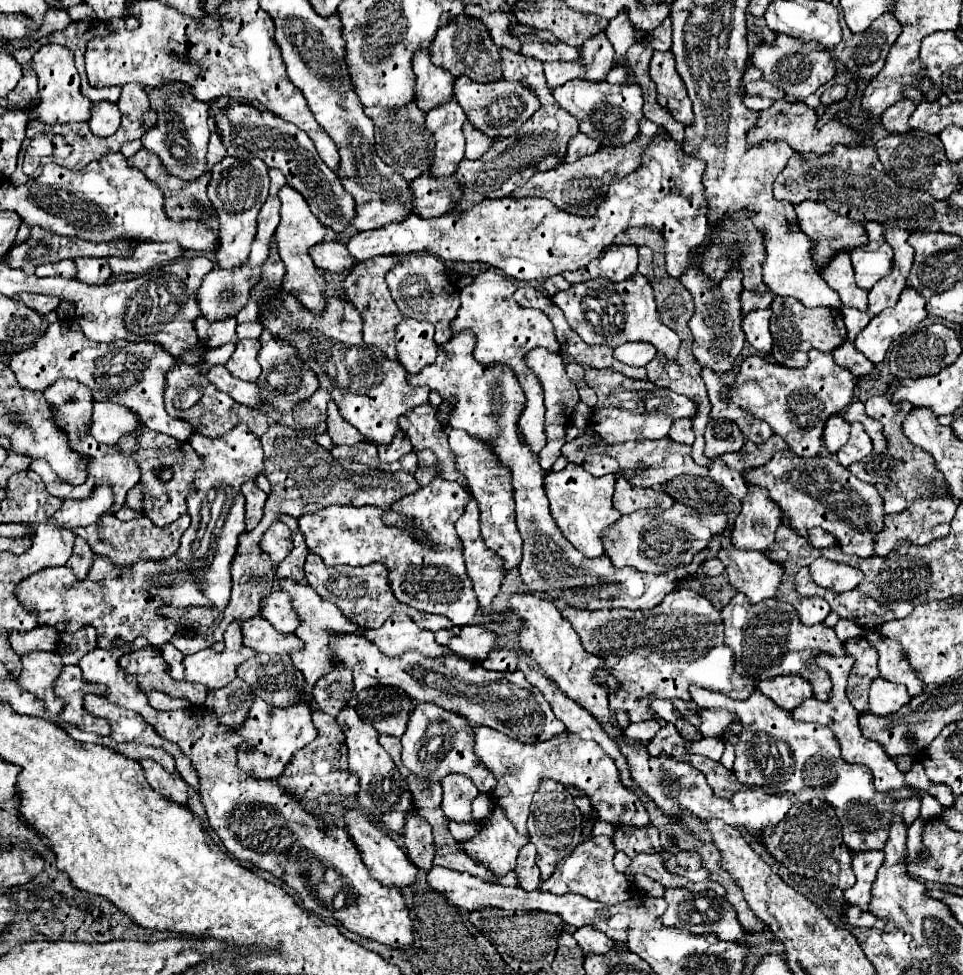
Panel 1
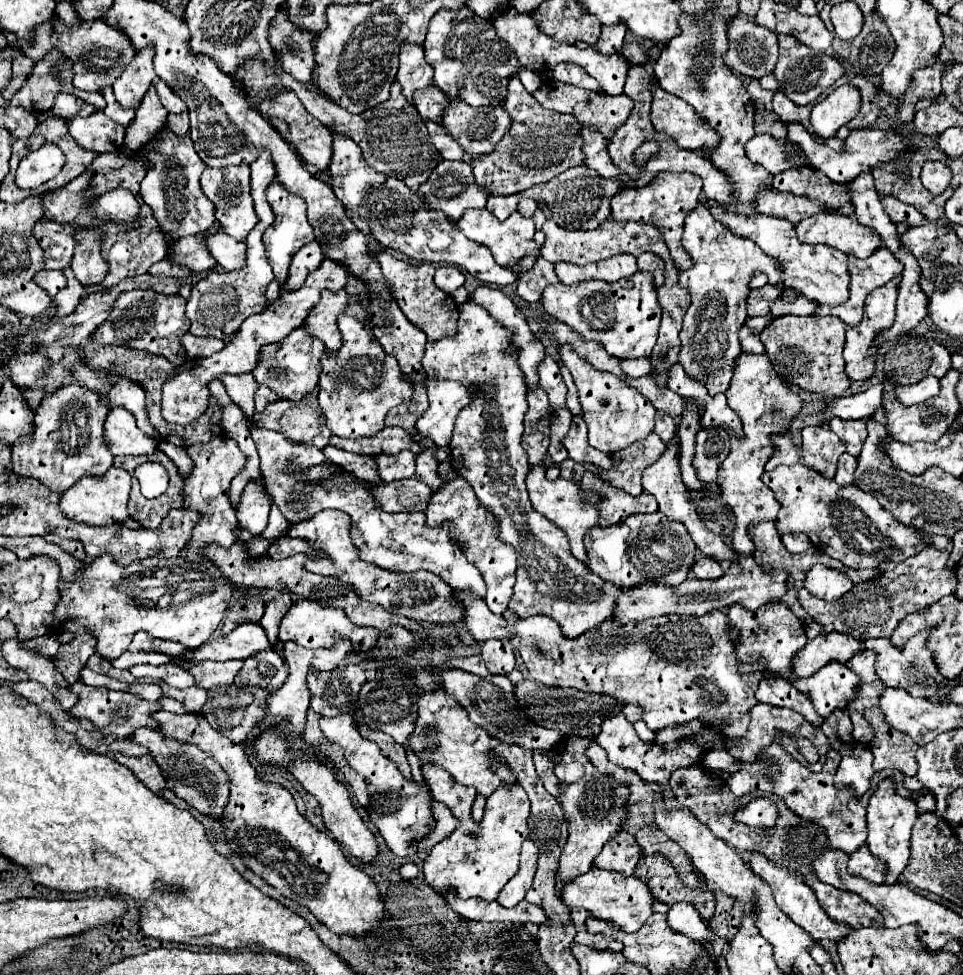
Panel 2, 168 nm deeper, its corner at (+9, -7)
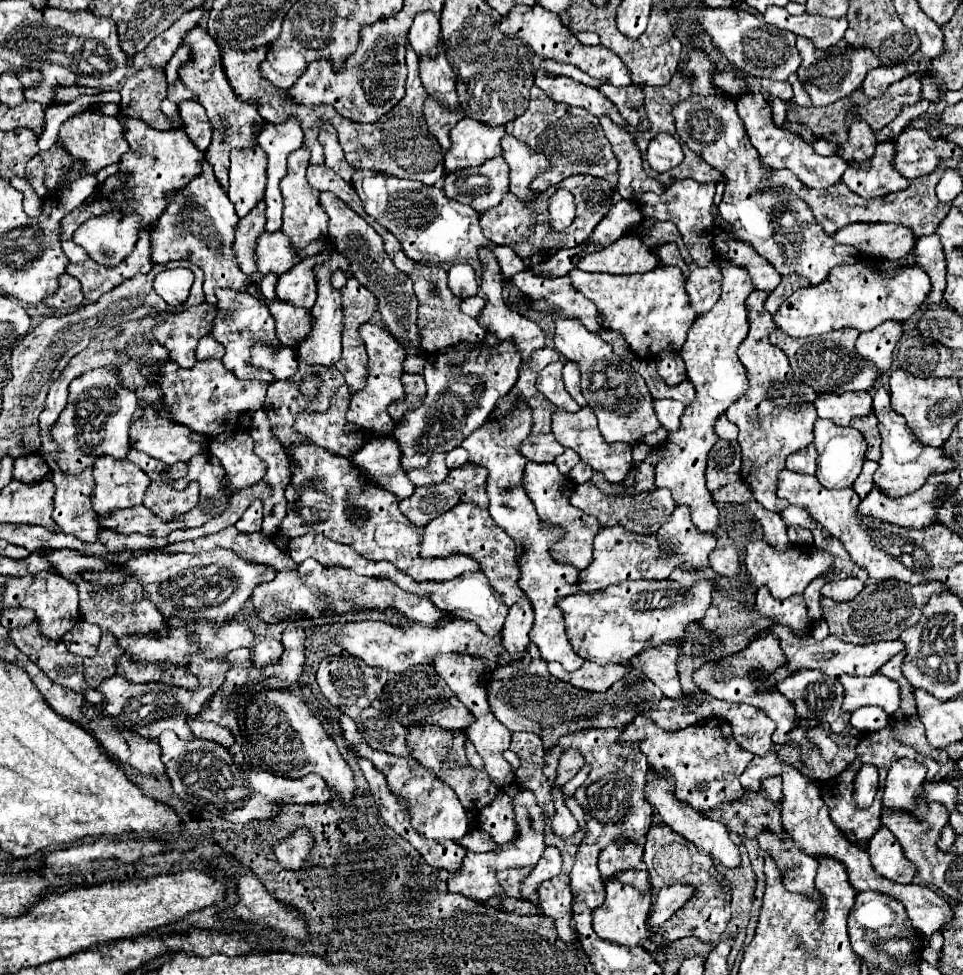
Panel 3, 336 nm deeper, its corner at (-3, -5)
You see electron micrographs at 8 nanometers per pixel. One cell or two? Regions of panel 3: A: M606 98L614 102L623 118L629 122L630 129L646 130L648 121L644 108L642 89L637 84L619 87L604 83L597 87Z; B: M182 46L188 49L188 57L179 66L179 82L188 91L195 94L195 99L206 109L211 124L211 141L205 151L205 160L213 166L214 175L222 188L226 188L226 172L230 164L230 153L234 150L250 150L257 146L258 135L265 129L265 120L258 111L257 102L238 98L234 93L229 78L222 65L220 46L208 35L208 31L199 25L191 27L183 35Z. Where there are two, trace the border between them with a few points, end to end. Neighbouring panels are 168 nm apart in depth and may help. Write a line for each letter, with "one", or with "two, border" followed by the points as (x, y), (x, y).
A: one
B: one

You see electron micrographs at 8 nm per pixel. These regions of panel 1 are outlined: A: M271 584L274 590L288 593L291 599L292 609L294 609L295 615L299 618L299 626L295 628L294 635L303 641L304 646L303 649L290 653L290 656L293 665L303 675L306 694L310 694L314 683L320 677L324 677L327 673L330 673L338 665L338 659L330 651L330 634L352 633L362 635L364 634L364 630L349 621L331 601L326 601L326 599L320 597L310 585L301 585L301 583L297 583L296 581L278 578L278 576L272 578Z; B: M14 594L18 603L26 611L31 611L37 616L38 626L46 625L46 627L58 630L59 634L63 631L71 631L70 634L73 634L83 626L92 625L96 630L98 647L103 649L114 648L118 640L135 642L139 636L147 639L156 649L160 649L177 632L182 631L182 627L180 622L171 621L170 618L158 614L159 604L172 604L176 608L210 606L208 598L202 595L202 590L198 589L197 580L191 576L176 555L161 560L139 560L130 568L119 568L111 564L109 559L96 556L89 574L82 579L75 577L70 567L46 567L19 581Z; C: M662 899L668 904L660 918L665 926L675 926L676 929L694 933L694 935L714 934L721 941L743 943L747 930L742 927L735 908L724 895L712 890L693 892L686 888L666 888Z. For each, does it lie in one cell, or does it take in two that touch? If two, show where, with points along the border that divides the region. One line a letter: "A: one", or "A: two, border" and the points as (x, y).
A: one
B: one
C: one

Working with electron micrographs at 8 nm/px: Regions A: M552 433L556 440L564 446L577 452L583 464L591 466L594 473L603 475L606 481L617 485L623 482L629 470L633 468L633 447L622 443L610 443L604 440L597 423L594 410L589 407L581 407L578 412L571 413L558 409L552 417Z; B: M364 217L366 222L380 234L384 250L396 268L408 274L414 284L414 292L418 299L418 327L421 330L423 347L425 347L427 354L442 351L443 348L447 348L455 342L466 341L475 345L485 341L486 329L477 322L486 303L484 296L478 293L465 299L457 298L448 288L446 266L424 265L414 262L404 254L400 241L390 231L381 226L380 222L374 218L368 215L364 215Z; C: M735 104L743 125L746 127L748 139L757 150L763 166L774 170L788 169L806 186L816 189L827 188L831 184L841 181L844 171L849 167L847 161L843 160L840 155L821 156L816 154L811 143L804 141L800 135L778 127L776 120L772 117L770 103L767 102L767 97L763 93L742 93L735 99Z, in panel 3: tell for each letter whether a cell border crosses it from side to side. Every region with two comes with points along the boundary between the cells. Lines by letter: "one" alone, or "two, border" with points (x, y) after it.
A: one
B: two, border (462, 299), (459, 307), (467, 315), (477, 320)
C: one

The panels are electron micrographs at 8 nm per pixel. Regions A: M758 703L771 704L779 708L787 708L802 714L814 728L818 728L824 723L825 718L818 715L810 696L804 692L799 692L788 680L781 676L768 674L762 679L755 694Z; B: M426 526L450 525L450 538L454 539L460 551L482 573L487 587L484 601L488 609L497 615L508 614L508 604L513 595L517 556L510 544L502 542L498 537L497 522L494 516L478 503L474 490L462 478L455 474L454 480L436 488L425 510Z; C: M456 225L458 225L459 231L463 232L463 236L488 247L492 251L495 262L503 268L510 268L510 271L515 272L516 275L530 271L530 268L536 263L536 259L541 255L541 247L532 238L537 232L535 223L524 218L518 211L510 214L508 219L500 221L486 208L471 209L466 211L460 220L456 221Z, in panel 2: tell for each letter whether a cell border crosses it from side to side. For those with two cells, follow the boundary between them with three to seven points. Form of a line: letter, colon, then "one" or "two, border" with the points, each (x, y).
A: one
B: one
C: one

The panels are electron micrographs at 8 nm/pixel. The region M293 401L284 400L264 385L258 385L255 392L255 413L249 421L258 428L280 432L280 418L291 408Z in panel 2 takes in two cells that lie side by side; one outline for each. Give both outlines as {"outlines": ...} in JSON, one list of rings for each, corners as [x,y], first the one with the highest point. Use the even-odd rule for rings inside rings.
{"outlines":[[[[258,385],[258,389],[255,392],[255,411],[261,413],[268,407],[268,404],[278,402],[279,400],[283,400],[283,398],[276,392],[264,385]]],[[[279,400],[268,404],[268,407],[261,413],[255,411],[249,421],[258,426],[258,428],[270,429],[275,432],[280,432],[280,418],[286,413],[288,408],[291,408],[293,401]]]]}

